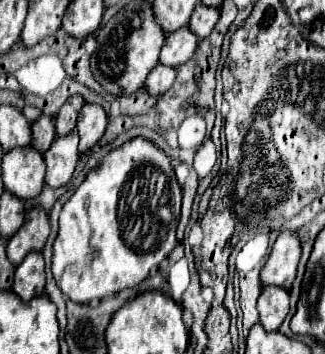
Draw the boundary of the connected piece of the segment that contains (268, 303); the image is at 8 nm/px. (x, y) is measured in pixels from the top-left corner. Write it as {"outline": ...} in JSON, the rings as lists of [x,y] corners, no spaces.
{"outline":[[[263,286],[257,310],[263,328],[267,332],[277,332],[289,312],[289,292],[279,286]]]}

